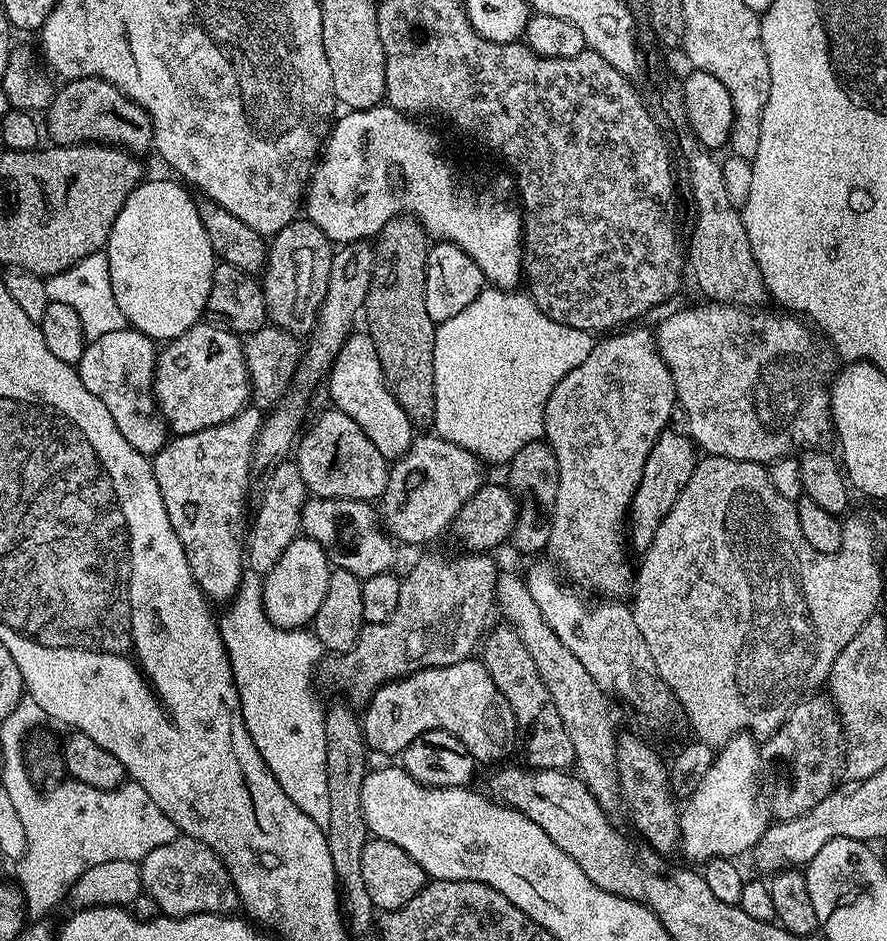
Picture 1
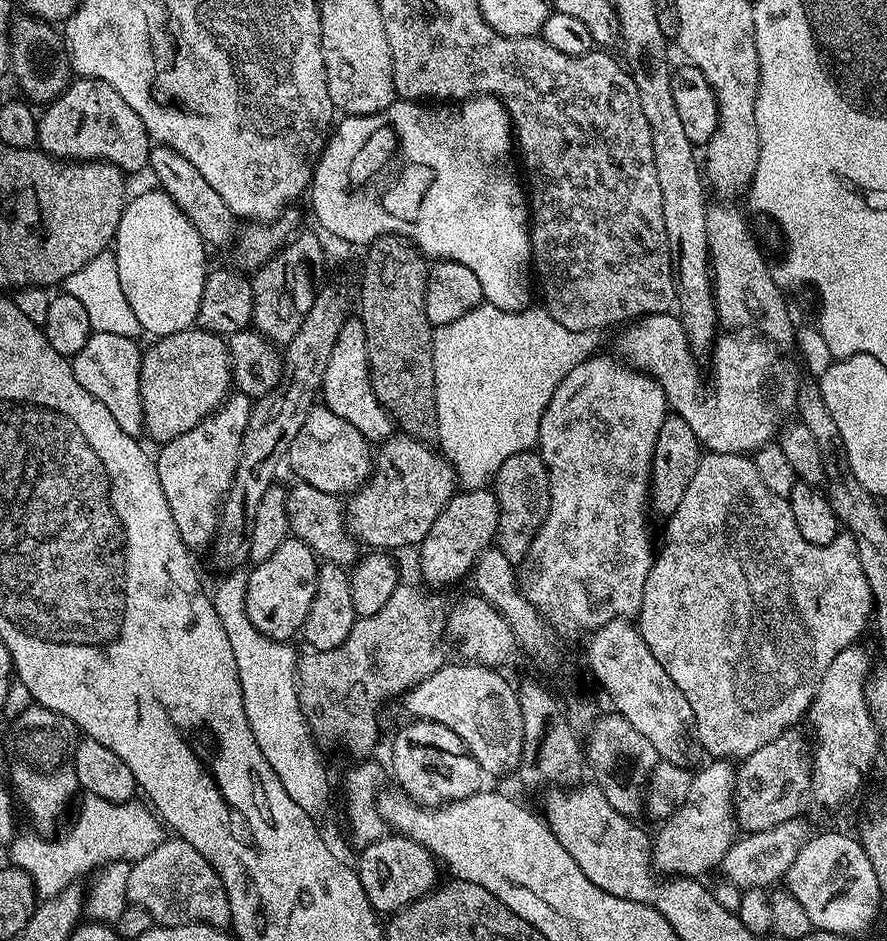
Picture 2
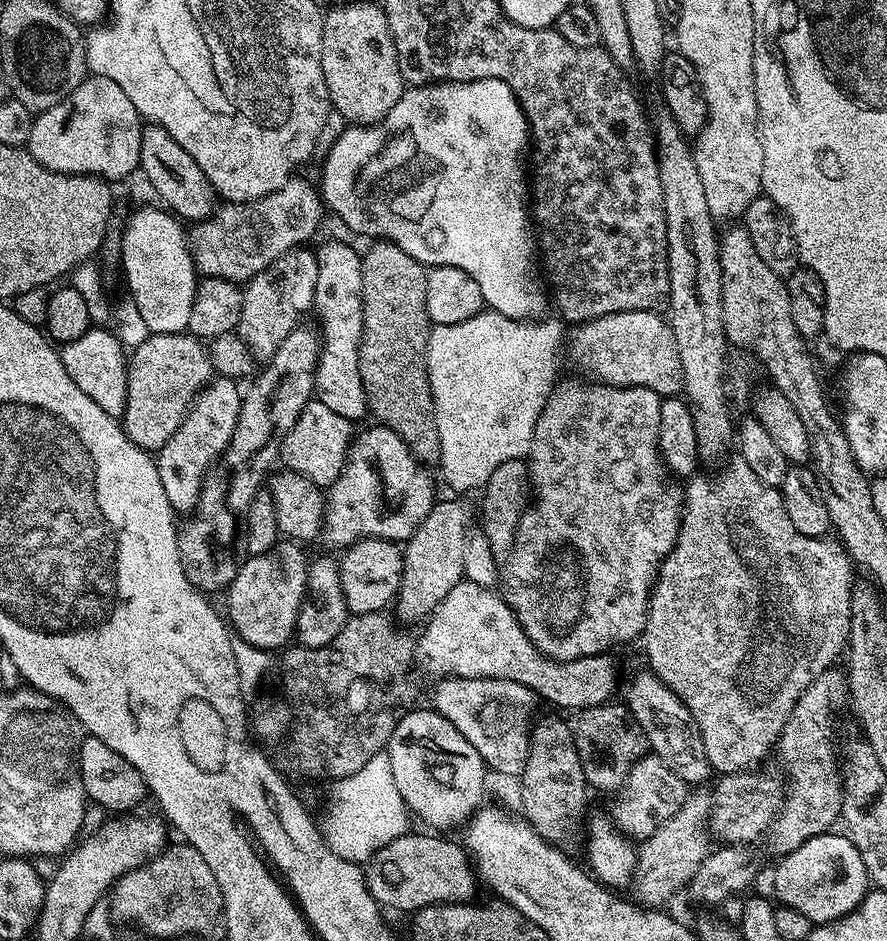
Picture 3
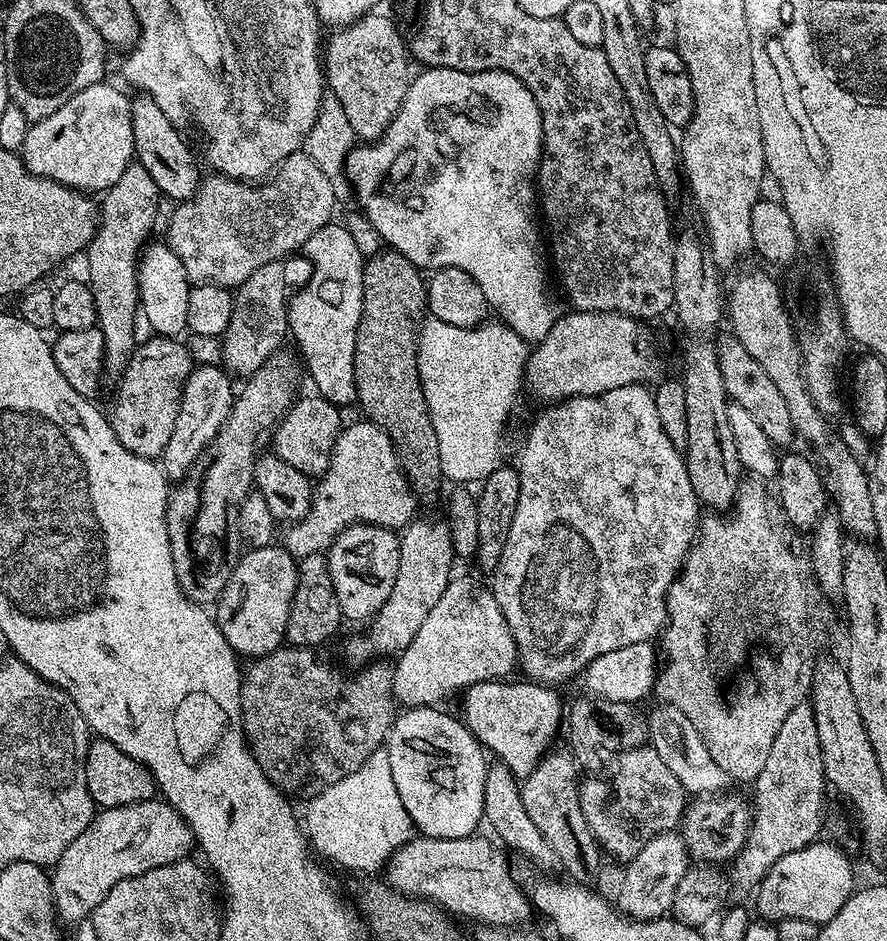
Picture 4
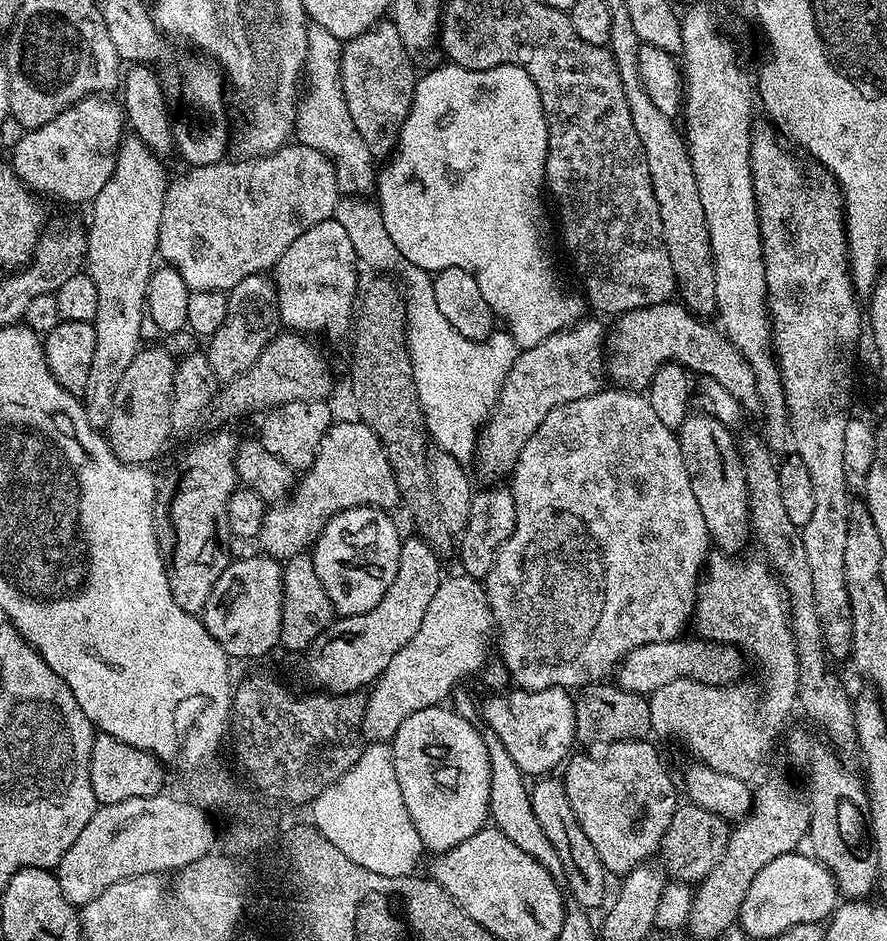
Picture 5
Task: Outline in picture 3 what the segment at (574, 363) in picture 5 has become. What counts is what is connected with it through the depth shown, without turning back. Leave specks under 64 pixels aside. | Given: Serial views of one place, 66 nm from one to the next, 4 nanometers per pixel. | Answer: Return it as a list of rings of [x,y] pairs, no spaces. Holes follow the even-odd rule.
[[[659,311],[619,312],[575,325],[566,340],[566,356],[569,361],[576,360],[584,371],[581,373],[602,384],[654,390],[662,398],[676,398],[684,391],[678,342],[674,340],[674,330]]]

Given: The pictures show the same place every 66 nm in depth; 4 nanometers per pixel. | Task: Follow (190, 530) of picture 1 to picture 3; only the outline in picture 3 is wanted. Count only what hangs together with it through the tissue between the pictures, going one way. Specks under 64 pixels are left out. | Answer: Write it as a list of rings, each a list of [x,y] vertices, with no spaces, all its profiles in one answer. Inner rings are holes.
[[[217,375],[201,390],[196,403],[170,442],[166,442],[166,446],[155,453],[158,478],[162,478],[162,490],[166,490],[166,498],[177,513],[191,513],[199,504],[200,490],[210,469],[224,455],[234,438],[242,399],[242,388],[239,386],[241,385],[235,379]]]

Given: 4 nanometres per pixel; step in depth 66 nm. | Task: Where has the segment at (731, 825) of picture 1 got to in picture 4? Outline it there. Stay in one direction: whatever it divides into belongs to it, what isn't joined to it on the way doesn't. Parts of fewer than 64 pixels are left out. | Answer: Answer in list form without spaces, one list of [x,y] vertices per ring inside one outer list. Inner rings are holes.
[[[679,831],[663,832],[650,838],[650,842],[646,842],[646,846],[642,846],[623,868],[624,877],[616,892],[615,907],[634,920],[659,920],[671,913],[678,884],[690,869],[688,845]]]

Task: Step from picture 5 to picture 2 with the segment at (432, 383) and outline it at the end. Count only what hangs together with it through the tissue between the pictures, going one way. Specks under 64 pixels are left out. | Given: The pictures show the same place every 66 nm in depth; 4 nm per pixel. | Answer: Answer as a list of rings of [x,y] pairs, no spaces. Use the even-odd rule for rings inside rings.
[[[487,302],[470,310],[470,314],[435,329],[432,353],[438,410],[436,440],[439,451],[456,471],[461,489],[491,485],[498,466],[502,466],[506,458],[537,447],[542,414],[550,398],[554,398],[554,390],[558,390],[562,378],[566,378],[574,366],[597,355],[600,336],[597,330],[566,330],[562,322],[554,322],[552,315],[540,306],[529,306],[523,312],[507,312]]]

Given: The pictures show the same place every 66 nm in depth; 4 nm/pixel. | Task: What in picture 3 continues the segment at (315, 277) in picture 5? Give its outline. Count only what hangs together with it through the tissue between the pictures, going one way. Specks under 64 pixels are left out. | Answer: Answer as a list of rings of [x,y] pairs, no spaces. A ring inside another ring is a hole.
[[[328,240],[321,248],[315,249],[318,262],[318,286],[312,299],[314,313],[320,319],[318,335],[322,341],[320,364],[316,368],[315,399],[322,402],[334,414],[342,414],[342,418],[359,422],[363,416],[369,415],[366,402],[366,390],[362,386],[362,374],[358,374],[358,350],[362,343],[362,326],[364,325],[364,303],[362,302],[362,256],[348,244],[340,240]]]

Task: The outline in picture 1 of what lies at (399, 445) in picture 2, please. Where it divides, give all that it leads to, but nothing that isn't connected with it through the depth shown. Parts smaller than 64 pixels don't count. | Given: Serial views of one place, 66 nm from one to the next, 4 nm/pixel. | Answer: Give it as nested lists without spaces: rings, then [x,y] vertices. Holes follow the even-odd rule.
[[[435,434],[417,435],[409,448],[389,467],[386,490],[378,501],[384,531],[392,537],[393,541],[401,545],[402,543],[428,544],[431,540],[438,539],[443,532],[449,531],[458,510],[480,489],[481,484],[485,483],[486,476],[483,470],[485,471],[482,461],[474,454],[470,454],[470,450],[462,446],[454,446],[454,442],[444,440]]]

